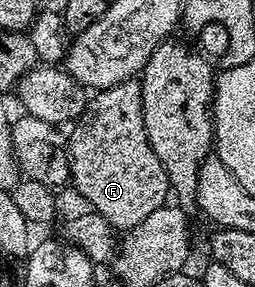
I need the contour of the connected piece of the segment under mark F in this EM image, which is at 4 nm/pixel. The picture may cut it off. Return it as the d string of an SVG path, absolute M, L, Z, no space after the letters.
M139 79L123 80L113 88L99 89L89 99L88 107L80 115L79 120L71 125L68 141L68 161L70 162L71 187L75 188L83 198L106 222L116 230L127 230L138 226L142 218L150 218L154 210L165 207L167 196L170 196L166 170L162 170L162 162L158 162L158 154L150 146L146 138L144 111L140 105Z

